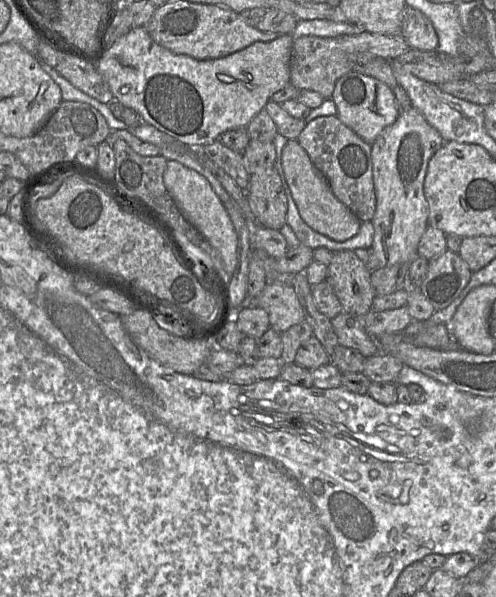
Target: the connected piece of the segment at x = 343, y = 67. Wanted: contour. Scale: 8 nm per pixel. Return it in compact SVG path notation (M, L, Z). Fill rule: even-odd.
M360 31L354 35L337 37L302 36L294 40L290 60L290 83L297 89L320 93L324 99L331 99L336 82L343 75L354 71L360 55L374 55L392 61L411 47L402 35L381 35Z

